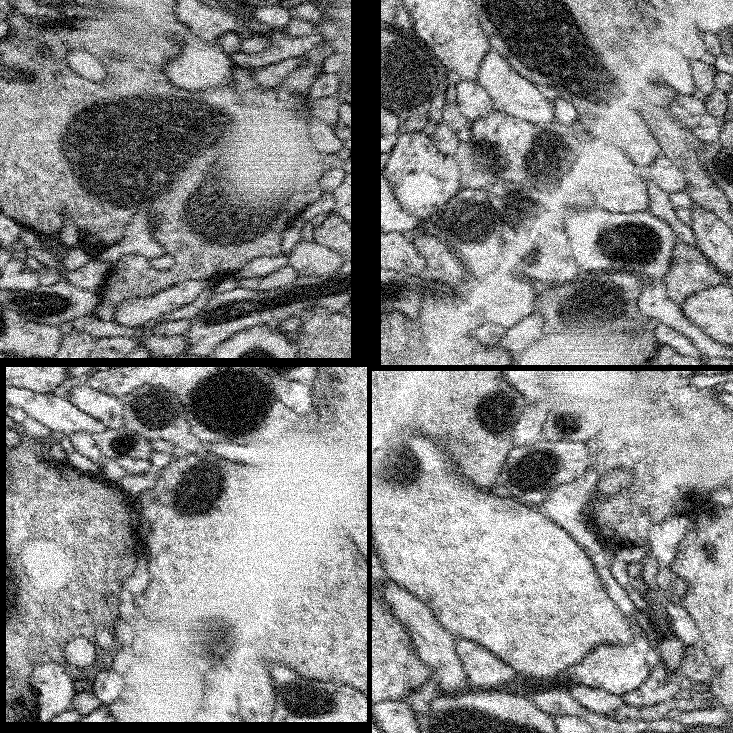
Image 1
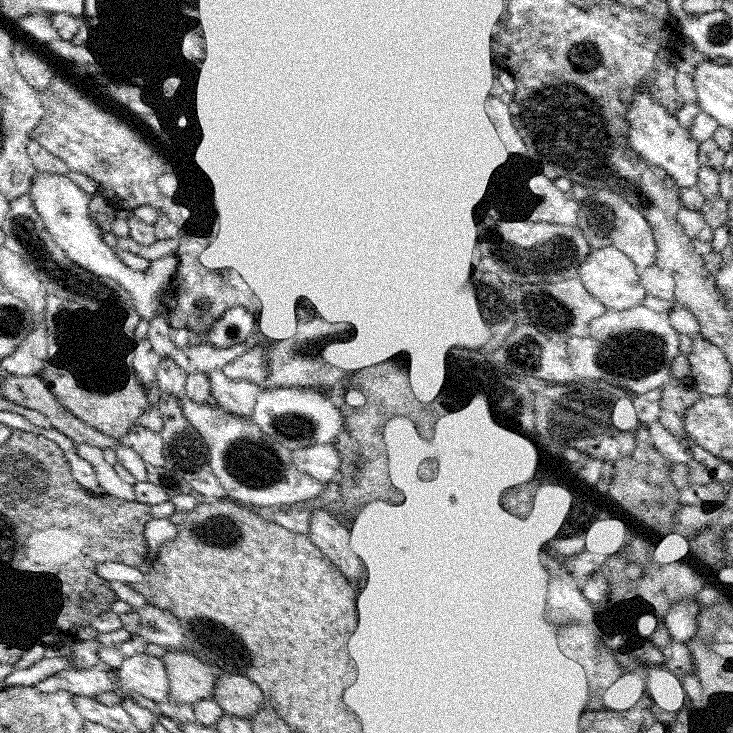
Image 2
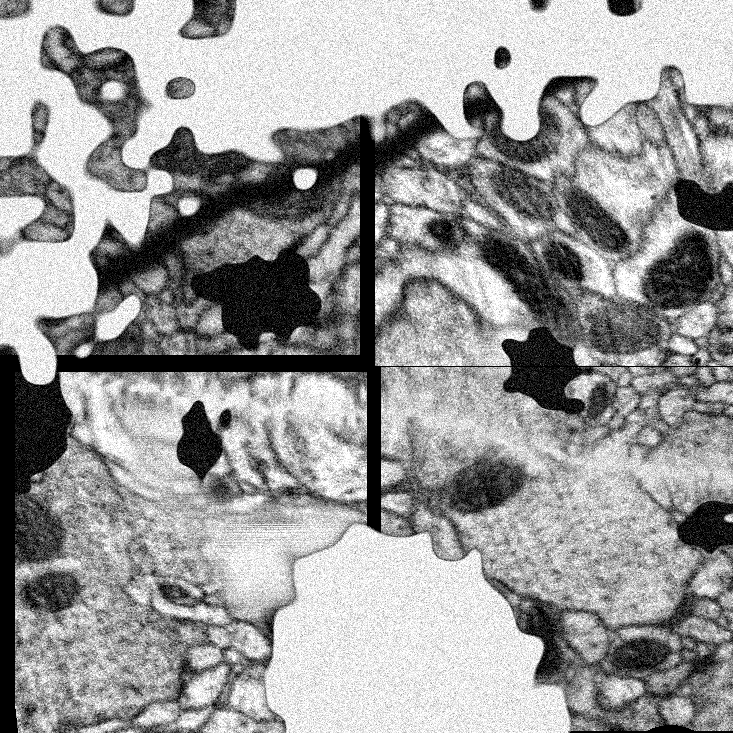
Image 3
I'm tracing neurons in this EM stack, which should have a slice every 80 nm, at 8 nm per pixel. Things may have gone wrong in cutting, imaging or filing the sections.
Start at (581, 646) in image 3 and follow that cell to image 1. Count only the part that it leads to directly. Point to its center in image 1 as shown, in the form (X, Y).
(484, 670)

